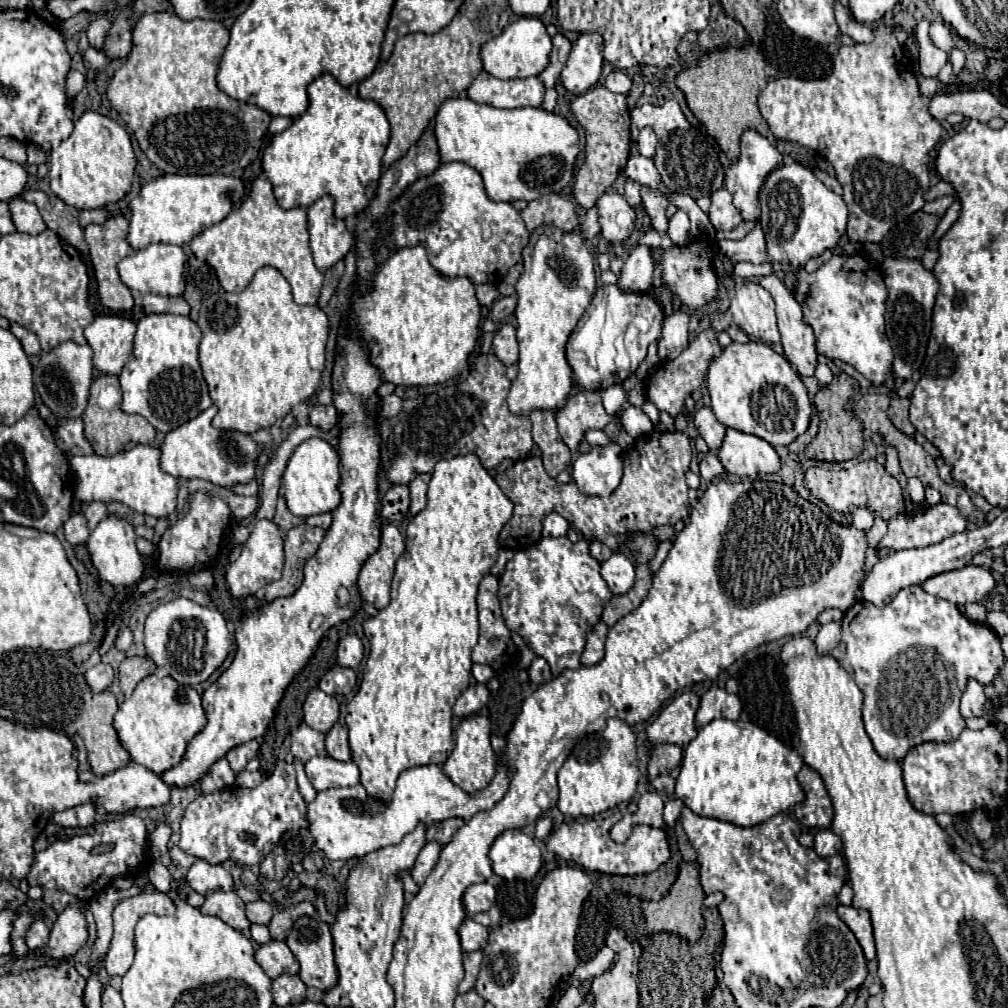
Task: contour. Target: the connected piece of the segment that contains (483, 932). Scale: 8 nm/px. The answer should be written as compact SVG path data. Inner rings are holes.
M465 919L461 929L459 929L459 935L461 935L461 945L463 949L469 953L469 951L477 951L477 949L483 949L487 945L487 937L489 937L489 929L475 923L473 919Z

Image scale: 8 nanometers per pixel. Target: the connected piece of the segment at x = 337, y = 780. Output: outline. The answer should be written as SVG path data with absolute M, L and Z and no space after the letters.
M313 757L305 763L305 773L317 791L351 787L359 783L359 769L353 761L341 763L333 757Z

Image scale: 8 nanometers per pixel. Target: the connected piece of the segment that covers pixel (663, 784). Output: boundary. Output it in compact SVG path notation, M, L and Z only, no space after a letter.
M661 775L661 777L657 777L653 781L653 787L657 791L669 791L669 797L673 797L673 793L675 793L675 779L671 775Z

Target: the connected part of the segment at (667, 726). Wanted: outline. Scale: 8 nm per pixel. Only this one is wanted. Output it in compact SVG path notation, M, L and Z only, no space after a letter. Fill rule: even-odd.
M682 693L669 703L659 717L647 727L647 741L651 747L661 743L675 743L685 747L698 733L695 715L700 698L695 693Z

